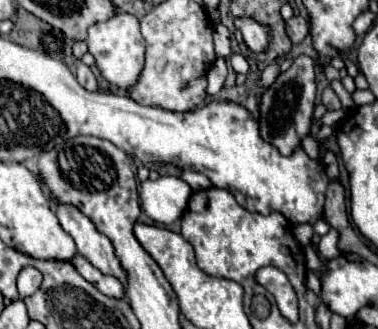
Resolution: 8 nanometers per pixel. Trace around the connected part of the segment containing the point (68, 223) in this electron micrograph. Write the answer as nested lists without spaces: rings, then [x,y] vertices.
[[[55,204],[55,214],[61,228],[75,240],[77,250],[101,272],[109,272],[125,282],[125,270],[121,268],[111,240],[101,234],[95,224],[73,204]]]

